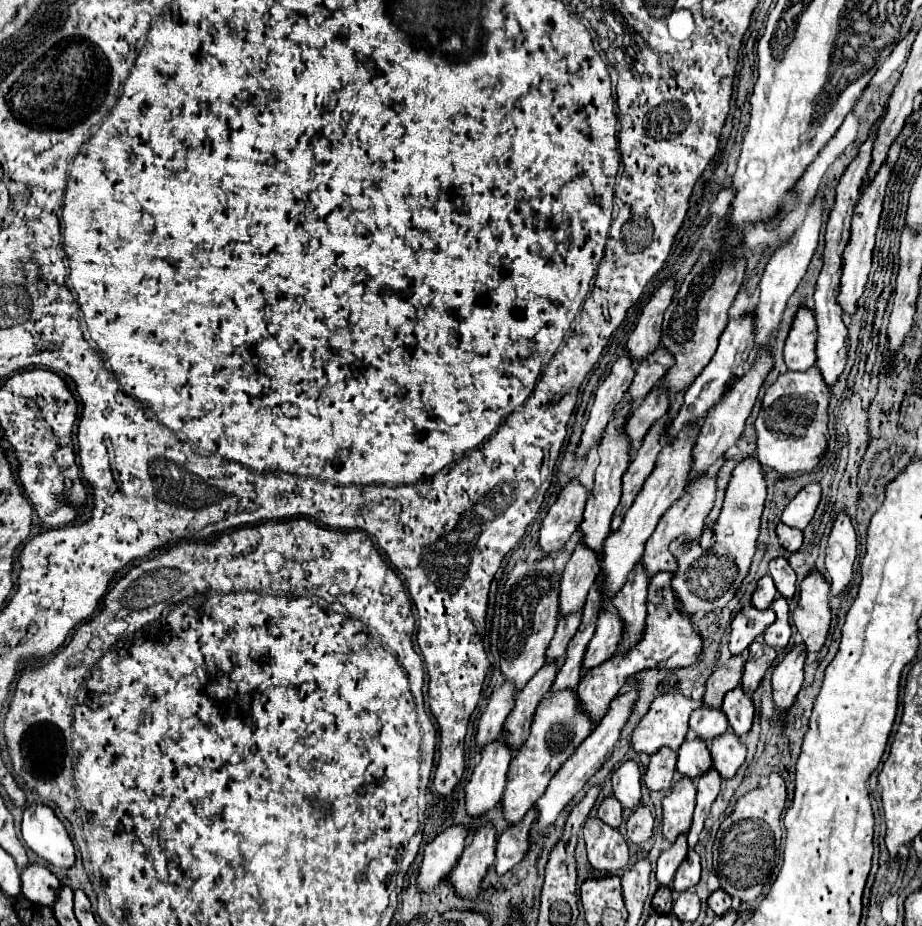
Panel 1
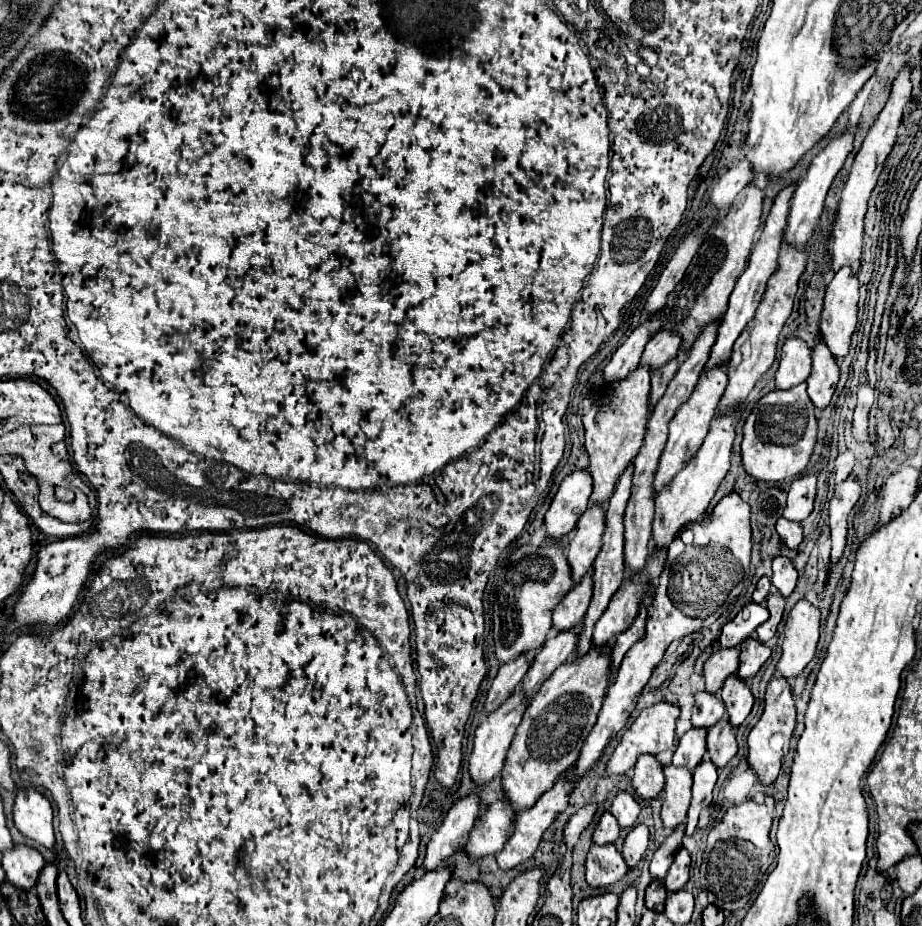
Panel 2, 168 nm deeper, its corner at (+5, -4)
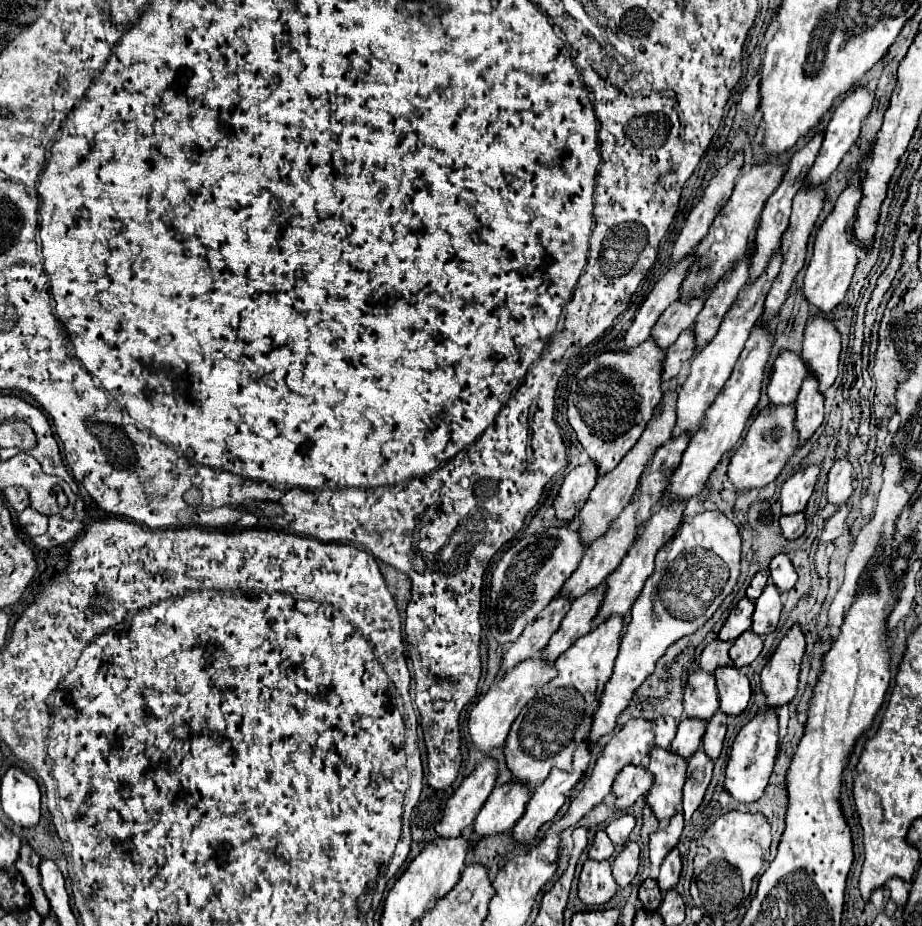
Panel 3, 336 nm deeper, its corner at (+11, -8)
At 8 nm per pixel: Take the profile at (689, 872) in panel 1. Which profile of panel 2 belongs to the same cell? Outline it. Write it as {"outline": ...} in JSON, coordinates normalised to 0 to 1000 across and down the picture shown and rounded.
{"outline":[[[739,915],[736,921],[732,923],[732,930],[730,930],[723,947],[721,947],[721,958],[726,964],[732,964],[743,958],[743,954],[747,951],[747,932],[749,932],[747,921],[743,915]]]}

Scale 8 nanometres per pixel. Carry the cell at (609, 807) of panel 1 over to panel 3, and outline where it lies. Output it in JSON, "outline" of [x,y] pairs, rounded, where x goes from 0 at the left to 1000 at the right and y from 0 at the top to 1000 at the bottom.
{"outline":[[[648,897],[645,906],[643,906],[643,913],[641,913],[641,917],[639,917],[639,928],[643,928],[643,930],[654,930],[654,928],[661,928],[661,925],[665,923],[665,919],[667,919],[667,915],[665,915],[665,910],[661,908],[658,900],[656,900],[656,897]]]}

